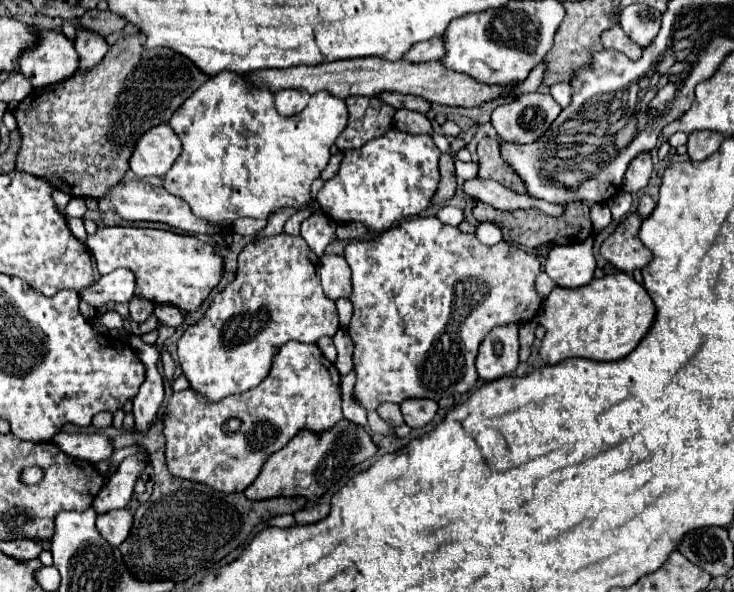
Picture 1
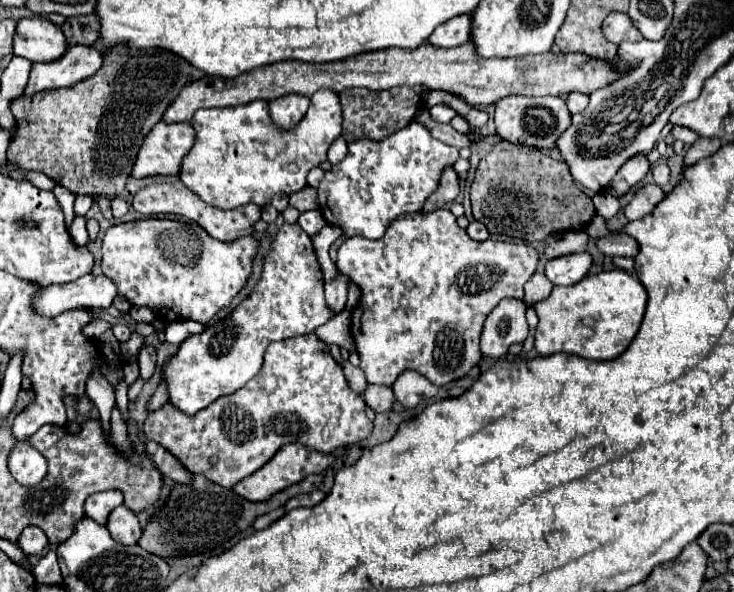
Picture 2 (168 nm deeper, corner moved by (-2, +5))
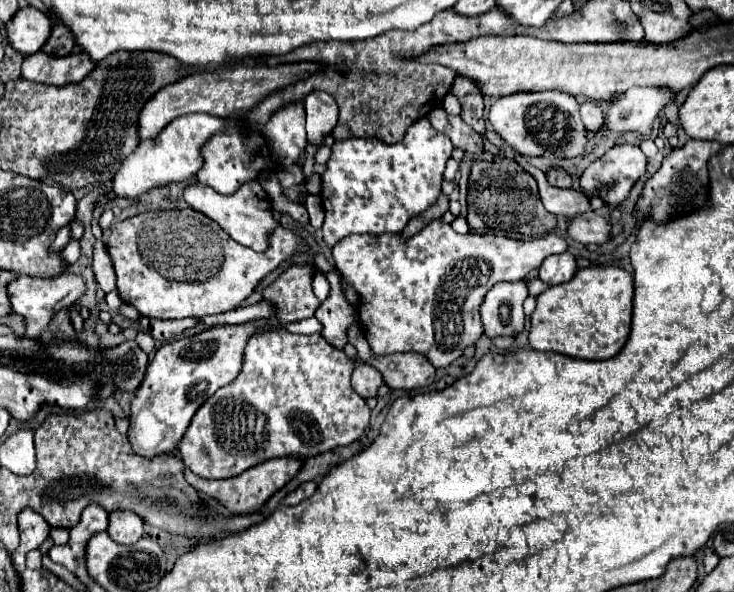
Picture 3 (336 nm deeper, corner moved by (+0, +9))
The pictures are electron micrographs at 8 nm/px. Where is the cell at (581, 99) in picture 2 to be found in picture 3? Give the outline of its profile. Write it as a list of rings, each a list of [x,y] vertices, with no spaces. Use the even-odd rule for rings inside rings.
[[[585,101],[585,103],[581,103],[579,113],[581,113],[583,125],[587,127],[587,131],[593,131],[593,133],[595,133],[595,131],[599,131],[599,127],[603,125],[603,111],[601,111],[599,103]]]

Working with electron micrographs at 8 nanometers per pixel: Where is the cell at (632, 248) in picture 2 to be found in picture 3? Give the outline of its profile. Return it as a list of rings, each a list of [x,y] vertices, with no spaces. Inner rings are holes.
[[[585,213],[569,221],[569,235],[583,245],[601,245],[611,239],[611,223],[597,213]]]

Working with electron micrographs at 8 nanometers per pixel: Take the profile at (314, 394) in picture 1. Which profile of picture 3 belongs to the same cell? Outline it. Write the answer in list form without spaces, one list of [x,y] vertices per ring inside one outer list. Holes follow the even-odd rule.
[[[267,331],[249,339],[241,375],[209,397],[193,415],[189,429],[177,449],[185,465],[205,479],[229,479],[253,465],[273,457],[315,457],[339,445],[355,443],[369,425],[369,407],[351,387],[353,361],[331,347],[319,333],[293,335],[289,331]]]

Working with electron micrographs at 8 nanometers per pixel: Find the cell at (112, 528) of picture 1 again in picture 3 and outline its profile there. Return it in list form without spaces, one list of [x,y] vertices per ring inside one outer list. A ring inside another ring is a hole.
[[[113,511],[113,513],[109,513],[107,533],[117,543],[133,545],[143,535],[143,521],[133,511]]]

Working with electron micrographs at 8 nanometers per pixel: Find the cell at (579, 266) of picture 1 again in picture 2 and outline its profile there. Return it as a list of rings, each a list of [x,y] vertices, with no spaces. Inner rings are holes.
[[[573,253],[547,261],[545,275],[553,285],[575,285],[579,283],[591,267],[593,259],[589,253]]]

